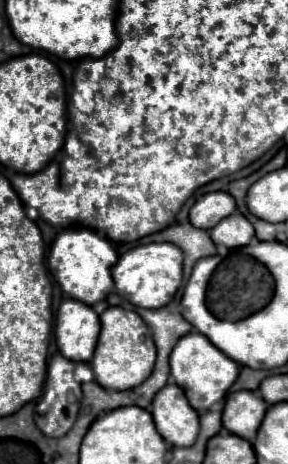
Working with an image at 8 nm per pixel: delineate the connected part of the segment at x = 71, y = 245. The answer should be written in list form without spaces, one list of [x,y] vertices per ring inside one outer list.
[[[69,227],[63,229],[49,253],[49,271],[61,285],[61,289],[87,305],[95,305],[97,301],[103,301],[111,291],[113,291],[113,277],[111,277],[111,267],[117,263],[117,251],[107,243],[105,237],[101,237],[97,231],[89,227]]]

